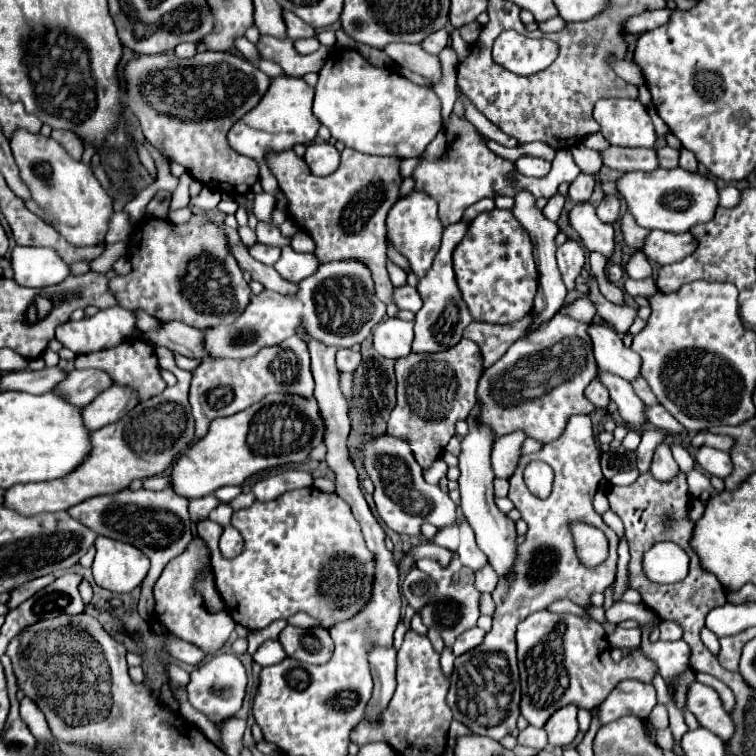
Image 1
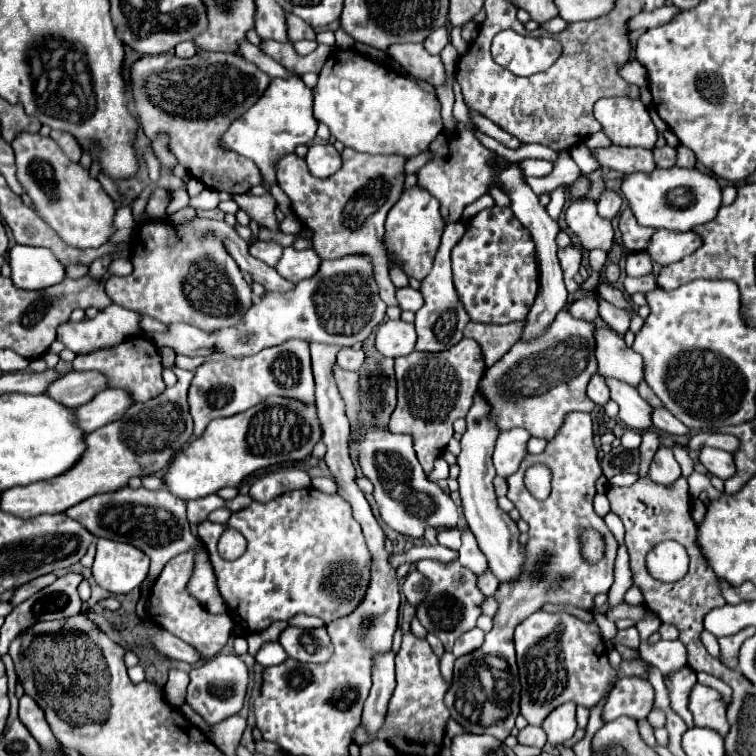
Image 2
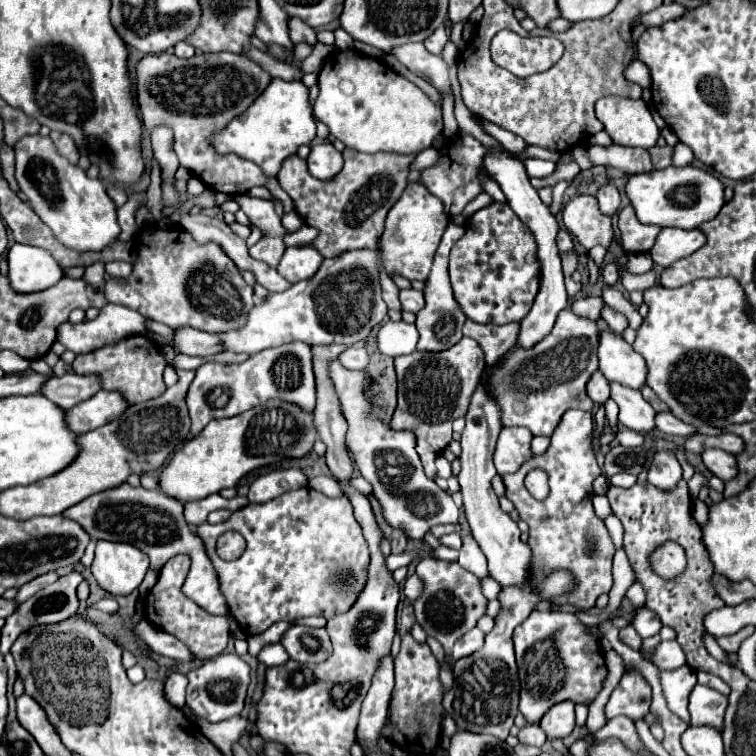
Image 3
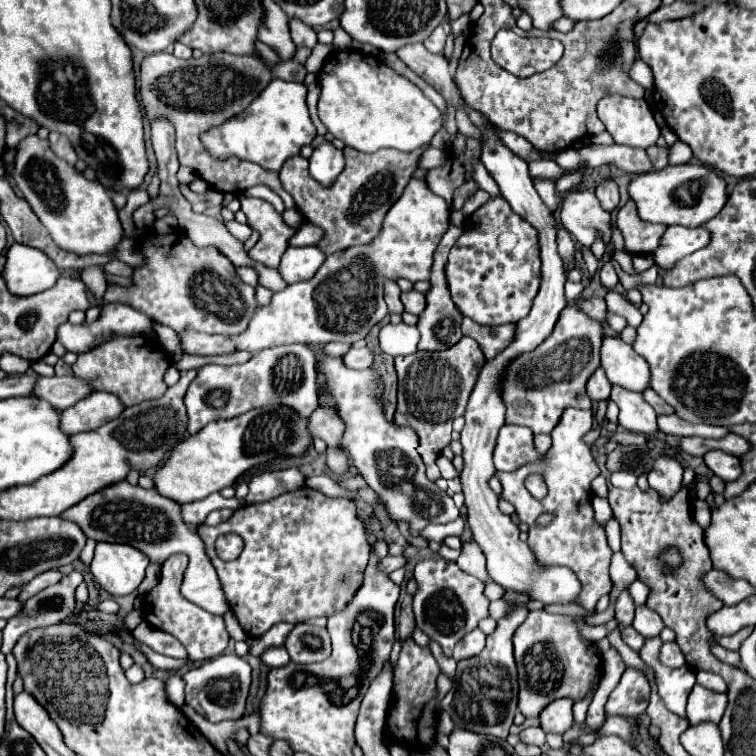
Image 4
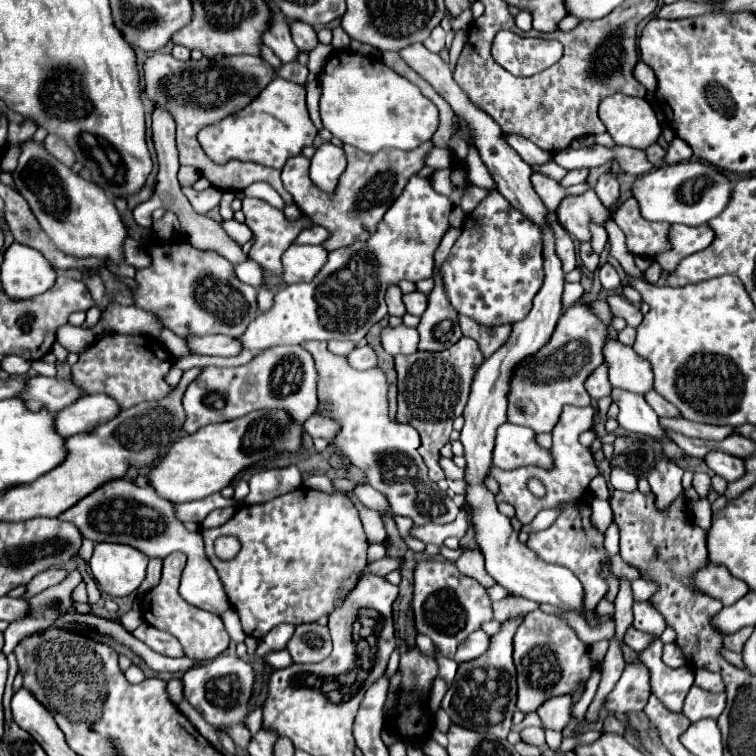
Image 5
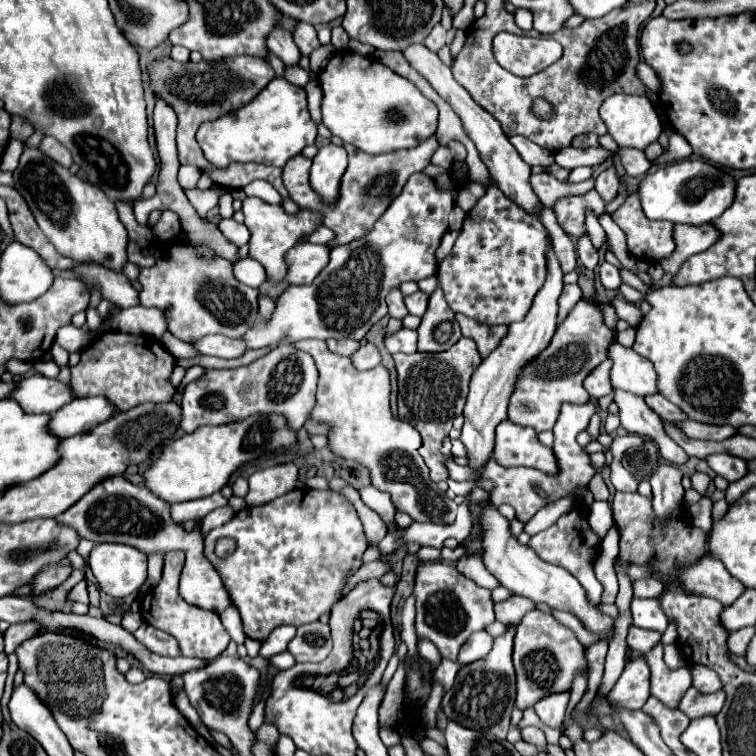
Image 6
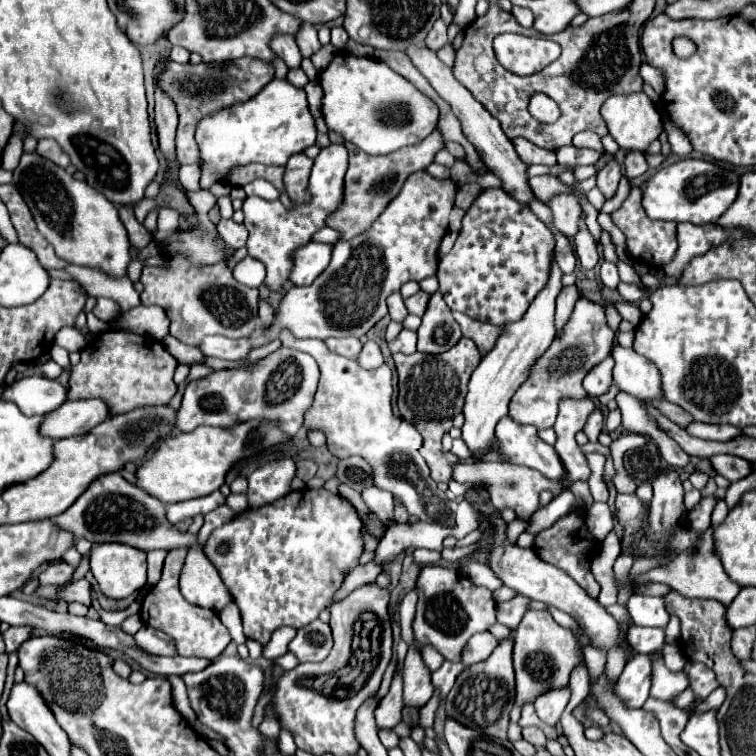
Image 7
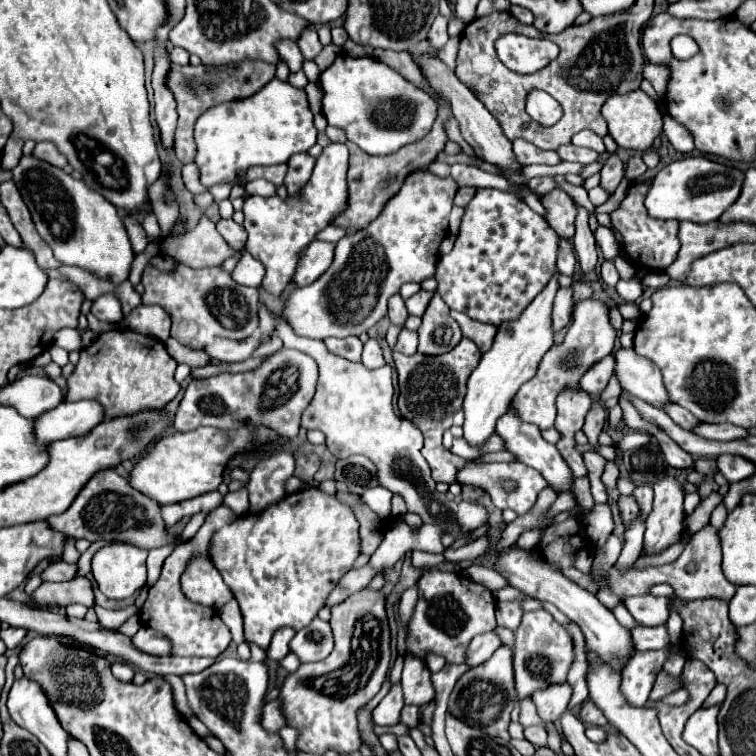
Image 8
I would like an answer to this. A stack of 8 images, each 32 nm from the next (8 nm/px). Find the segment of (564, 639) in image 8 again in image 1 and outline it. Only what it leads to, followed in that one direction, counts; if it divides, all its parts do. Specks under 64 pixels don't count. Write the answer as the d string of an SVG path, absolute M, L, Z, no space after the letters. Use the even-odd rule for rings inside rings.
M540 610L520 622L516 640L522 684L520 712L536 728L544 728L548 718L568 704L594 710L600 702L604 702L612 688L626 678L650 684L658 674L656 662L650 660L640 646L634 648L630 656L614 662L604 626L590 616L582 618L576 614L554 614L550 610Z

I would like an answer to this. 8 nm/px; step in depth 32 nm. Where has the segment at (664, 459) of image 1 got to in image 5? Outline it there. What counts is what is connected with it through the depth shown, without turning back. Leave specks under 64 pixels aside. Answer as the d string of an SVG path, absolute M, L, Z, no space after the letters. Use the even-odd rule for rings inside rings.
M658 460L654 470L648 474L648 482L652 492L656 494L656 506L670 506L684 490L682 490L682 468L672 460Z

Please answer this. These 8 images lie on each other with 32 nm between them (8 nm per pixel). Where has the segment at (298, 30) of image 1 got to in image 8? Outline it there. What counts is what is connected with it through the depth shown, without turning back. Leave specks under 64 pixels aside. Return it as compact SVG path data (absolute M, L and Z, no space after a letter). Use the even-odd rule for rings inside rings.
M306 26L304 32L298 36L298 48L306 60L314 60L314 56L322 50L322 44L318 40L318 34L312 26Z

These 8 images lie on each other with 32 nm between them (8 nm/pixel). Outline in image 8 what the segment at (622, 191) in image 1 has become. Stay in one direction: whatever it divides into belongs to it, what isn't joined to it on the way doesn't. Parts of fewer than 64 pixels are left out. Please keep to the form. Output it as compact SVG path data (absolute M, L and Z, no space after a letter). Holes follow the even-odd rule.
M686 156L664 166L654 178L644 198L644 206L652 218L660 220L688 220L706 224L718 220L728 206L732 206L740 194L744 172L712 162L704 156Z

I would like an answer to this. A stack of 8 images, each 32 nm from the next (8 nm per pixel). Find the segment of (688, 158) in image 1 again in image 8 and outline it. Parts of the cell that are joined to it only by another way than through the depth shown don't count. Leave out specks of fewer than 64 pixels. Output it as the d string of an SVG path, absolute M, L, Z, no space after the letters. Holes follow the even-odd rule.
M670 114L664 116L664 134L668 136L668 140L676 152L690 154L694 150L692 136L688 136L688 130L684 130L684 126L678 126L678 122Z

